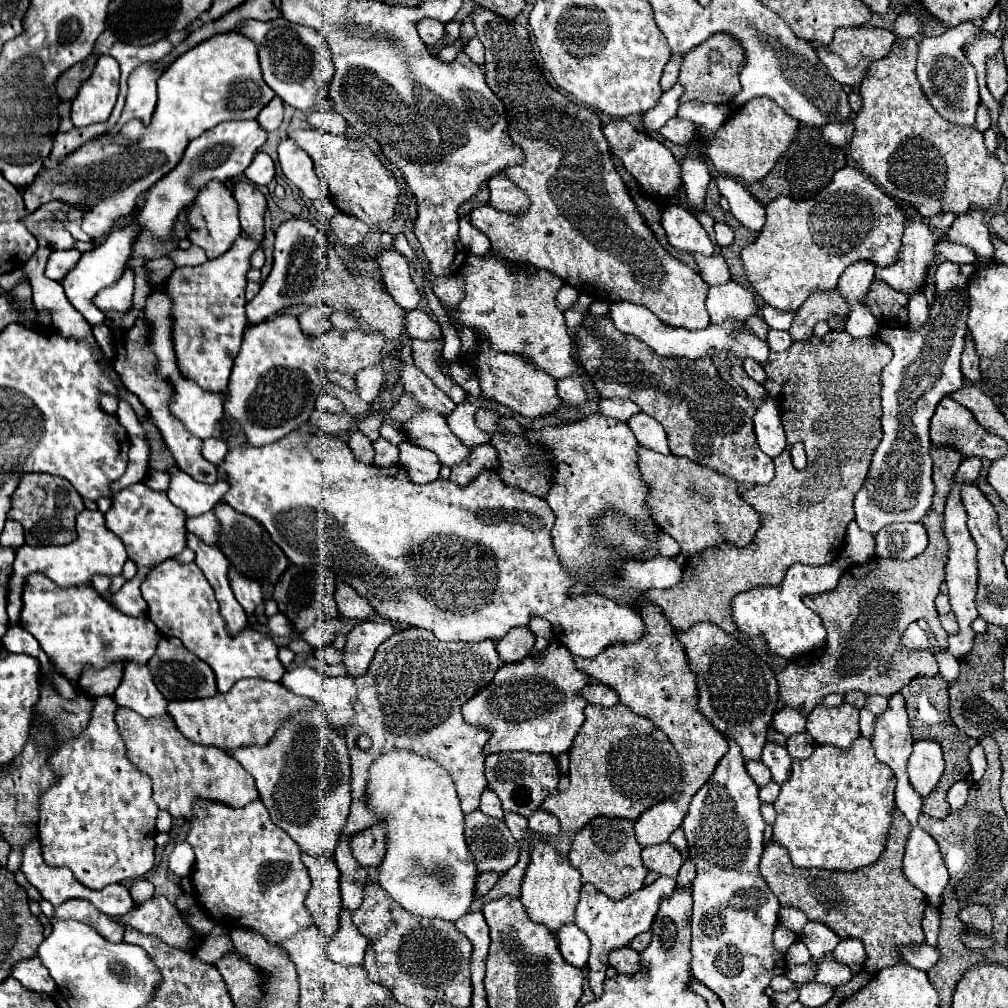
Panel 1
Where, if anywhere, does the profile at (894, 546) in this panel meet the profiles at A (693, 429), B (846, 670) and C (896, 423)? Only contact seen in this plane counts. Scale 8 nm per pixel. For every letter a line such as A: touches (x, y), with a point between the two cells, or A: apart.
A: apart
B: touches (915, 556)
C: touches (897, 522)

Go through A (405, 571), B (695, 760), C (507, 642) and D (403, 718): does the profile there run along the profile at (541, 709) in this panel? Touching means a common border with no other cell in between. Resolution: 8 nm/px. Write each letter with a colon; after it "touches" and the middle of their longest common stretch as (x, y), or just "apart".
A: touches (564, 644)
B: touches (581, 669)
C: touches (518, 660)
D: touches (475, 724)

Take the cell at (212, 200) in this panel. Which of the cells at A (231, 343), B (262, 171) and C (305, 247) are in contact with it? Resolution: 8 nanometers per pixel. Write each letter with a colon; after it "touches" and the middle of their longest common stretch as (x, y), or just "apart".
A: touches (228, 249)
B: apart
C: apart

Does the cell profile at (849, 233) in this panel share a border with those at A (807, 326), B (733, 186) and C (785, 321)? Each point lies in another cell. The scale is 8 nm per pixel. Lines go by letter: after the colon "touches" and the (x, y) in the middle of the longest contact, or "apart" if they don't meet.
A: touches (811, 294)
B: touches (765, 218)
C: touches (780, 309)

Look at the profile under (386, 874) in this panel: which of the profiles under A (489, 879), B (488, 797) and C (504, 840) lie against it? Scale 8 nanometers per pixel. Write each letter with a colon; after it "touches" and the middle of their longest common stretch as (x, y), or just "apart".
A: touches (475, 885)
B: apart
C: touches (468, 845)

